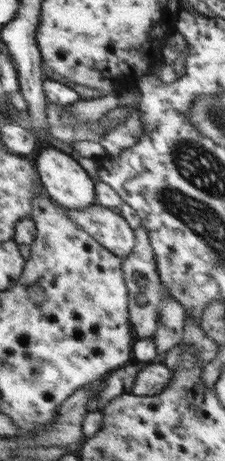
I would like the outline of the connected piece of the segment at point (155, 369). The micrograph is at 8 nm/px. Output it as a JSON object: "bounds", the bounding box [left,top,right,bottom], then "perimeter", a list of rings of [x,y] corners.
{"bounds":[134,360,174,397],"perimeter":[[[162,360],[153,362],[138,374],[134,393],[142,397],[158,395],[166,391],[174,376],[173,370]]]}

